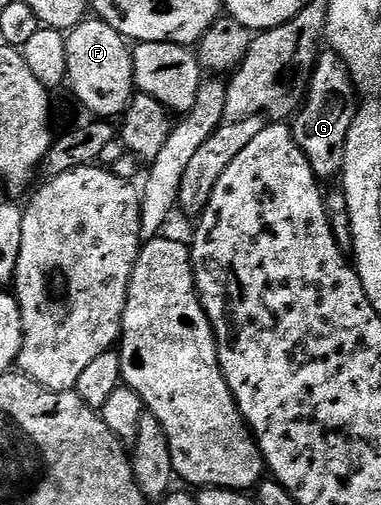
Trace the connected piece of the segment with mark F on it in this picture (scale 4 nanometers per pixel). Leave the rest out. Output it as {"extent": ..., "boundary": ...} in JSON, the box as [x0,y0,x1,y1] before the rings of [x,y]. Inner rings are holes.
{"extent":[65,16,135,116],"boundary":[[[93,16],[79,23],[73,30],[68,31],[65,48],[65,76],[68,89],[73,89],[74,96],[90,110],[88,113],[93,116],[113,116],[109,114],[115,113],[116,110],[117,113],[124,111],[135,90],[133,85],[133,59],[126,39],[122,38],[119,32],[115,32],[115,28],[111,28],[100,18]]]}

